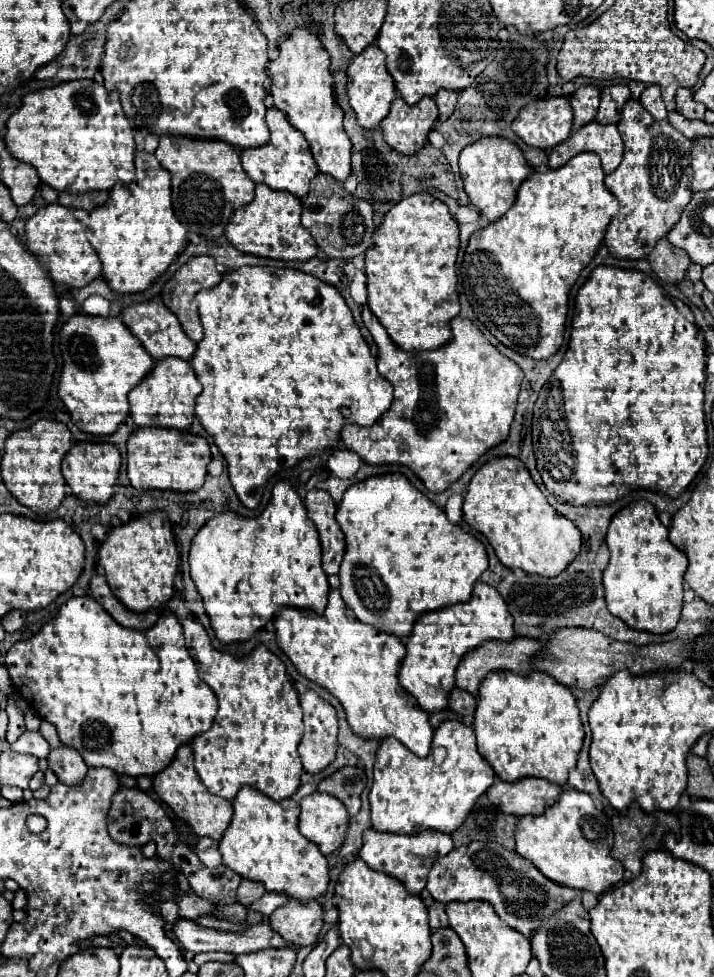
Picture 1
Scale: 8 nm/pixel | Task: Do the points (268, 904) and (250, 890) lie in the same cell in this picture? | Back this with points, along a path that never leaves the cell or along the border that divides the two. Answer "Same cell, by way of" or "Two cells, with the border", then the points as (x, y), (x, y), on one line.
Two cells, with the border (248, 907), (249, 904), (255, 903), (256, 901), (258, 901), (258, 899), (261, 899), (264, 896), (264, 893), (267, 892)

